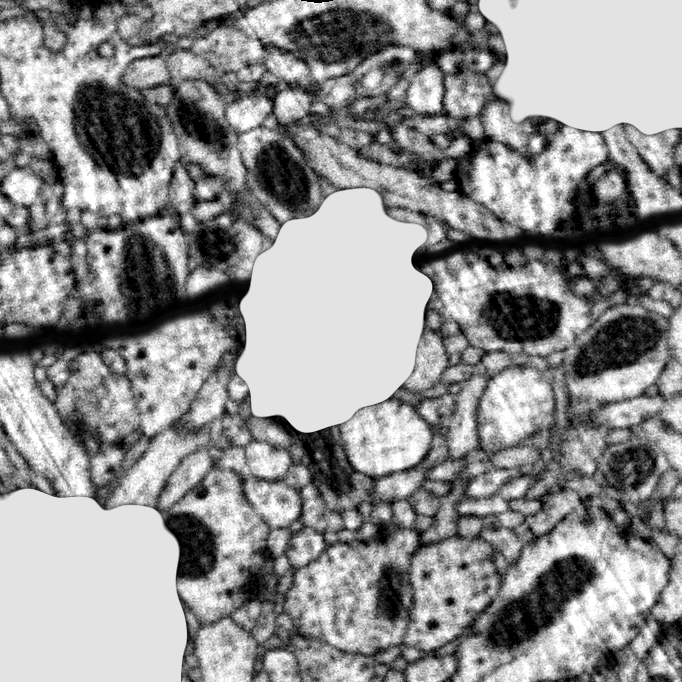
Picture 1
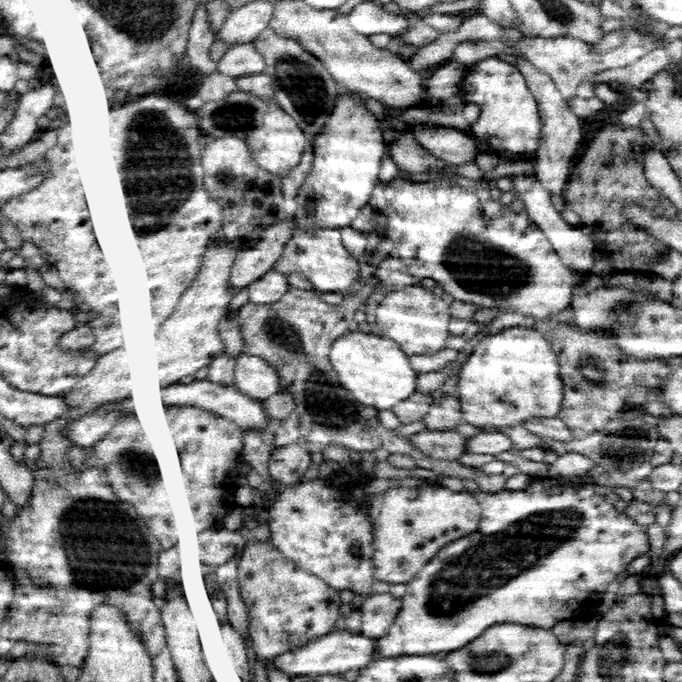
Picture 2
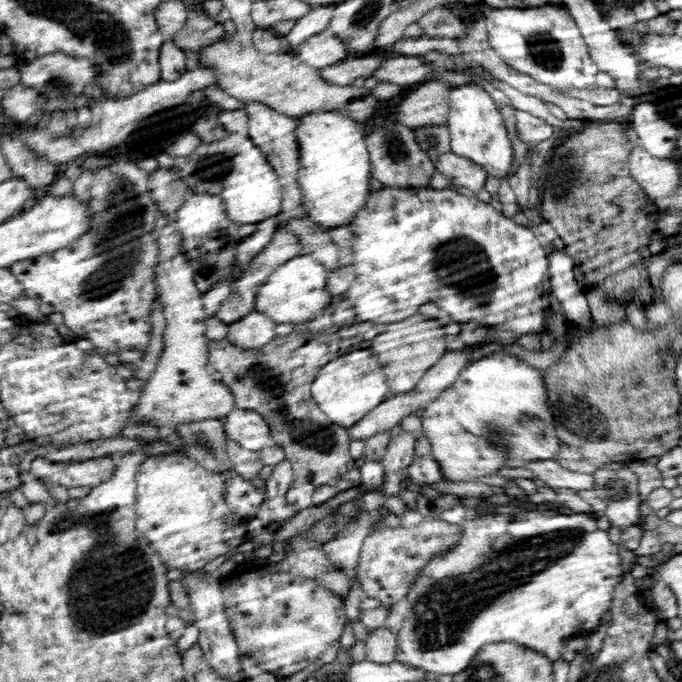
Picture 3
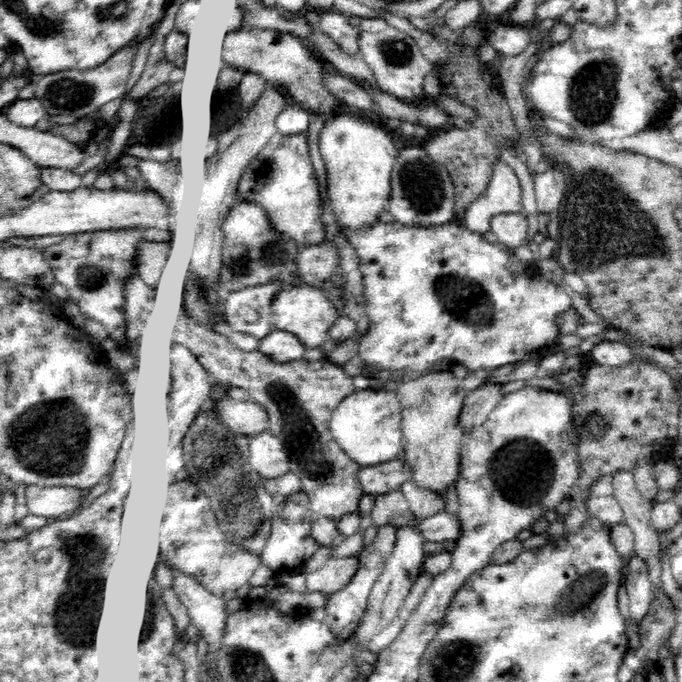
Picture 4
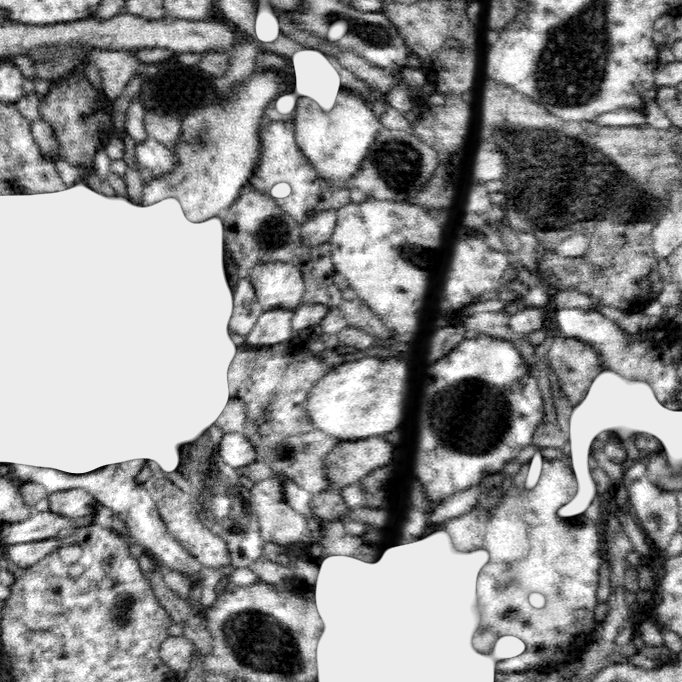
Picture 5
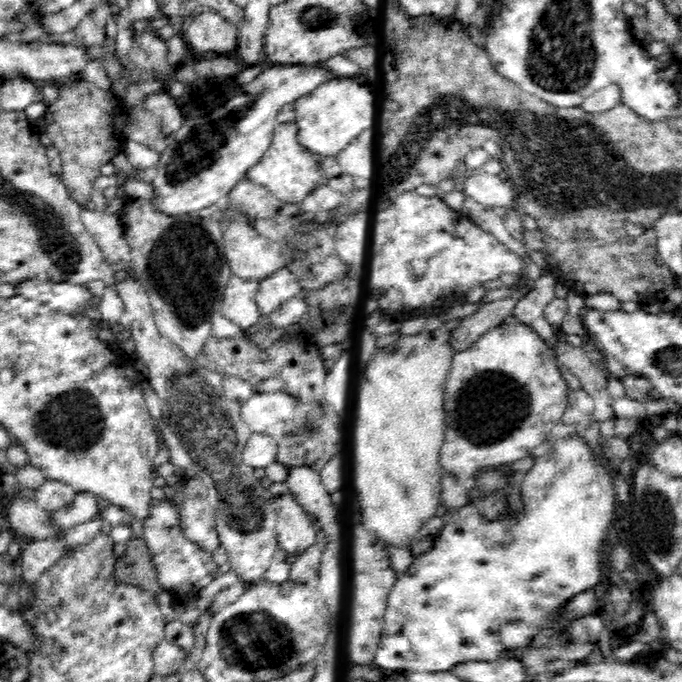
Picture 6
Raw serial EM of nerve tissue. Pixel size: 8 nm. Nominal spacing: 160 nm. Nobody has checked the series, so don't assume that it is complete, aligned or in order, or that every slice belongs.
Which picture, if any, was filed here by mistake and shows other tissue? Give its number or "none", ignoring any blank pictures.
none

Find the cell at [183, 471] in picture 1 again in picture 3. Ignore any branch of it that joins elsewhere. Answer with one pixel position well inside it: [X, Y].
[91, 473]

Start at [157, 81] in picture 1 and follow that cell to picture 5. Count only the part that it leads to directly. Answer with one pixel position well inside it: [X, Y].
[190, 3]

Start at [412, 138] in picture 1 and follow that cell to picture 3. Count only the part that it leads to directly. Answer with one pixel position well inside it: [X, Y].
[322, 51]

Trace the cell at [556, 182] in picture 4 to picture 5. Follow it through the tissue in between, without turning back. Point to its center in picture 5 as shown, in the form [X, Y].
[488, 166]

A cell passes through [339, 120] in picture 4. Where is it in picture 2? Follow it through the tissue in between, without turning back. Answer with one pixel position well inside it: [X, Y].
[347, 160]

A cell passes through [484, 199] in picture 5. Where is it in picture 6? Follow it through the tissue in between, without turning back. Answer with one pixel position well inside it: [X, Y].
[487, 190]

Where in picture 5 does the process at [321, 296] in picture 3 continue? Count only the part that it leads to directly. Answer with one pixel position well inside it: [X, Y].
[279, 286]

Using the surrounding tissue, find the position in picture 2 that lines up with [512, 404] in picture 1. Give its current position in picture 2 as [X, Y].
[509, 367]

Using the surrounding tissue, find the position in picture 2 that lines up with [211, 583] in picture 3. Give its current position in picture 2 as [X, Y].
[213, 552]

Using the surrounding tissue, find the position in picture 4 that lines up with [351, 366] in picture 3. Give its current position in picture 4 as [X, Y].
[371, 409]

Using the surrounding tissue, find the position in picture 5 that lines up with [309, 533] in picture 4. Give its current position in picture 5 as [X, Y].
[296, 513]

